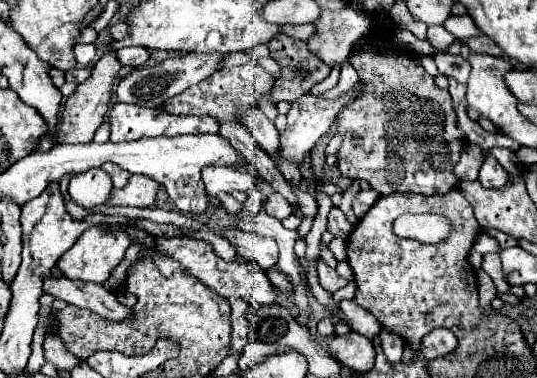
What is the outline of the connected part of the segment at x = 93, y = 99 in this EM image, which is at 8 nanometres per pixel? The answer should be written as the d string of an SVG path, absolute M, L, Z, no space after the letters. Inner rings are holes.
M107 48L107 54L103 54L95 66L93 66L93 72L91 76L81 82L75 90L75 94L71 94L65 102L65 108L61 112L61 124L59 124L59 132L55 136L57 142L61 144L77 144L77 142L91 142L93 140L93 134L95 130L101 126L107 110L109 110L109 104L111 104L111 90L113 90L113 84L117 82L119 78L119 70L123 68L123 64L119 62L115 50Z

